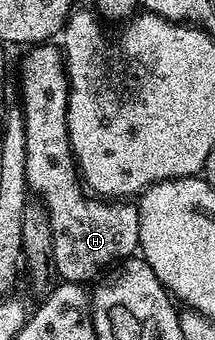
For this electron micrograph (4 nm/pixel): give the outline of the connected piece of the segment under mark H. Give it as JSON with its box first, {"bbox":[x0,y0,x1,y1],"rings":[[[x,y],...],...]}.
{"bbox":[19,44,141,284],"rings":[[[33,44],[27,51],[29,51],[29,59],[25,62],[25,103],[21,102],[19,106],[26,124],[26,184],[34,195],[41,194],[37,195],[39,201],[49,213],[49,225],[53,233],[54,271],[58,275],[61,273],[60,277],[66,282],[89,284],[102,272],[108,271],[124,262],[126,258],[134,257],[138,253],[141,245],[139,212],[132,201],[106,200],[87,192],[77,169],[73,147],[69,144],[69,121],[67,120],[69,77],[65,71],[64,53],[53,44]]]}

